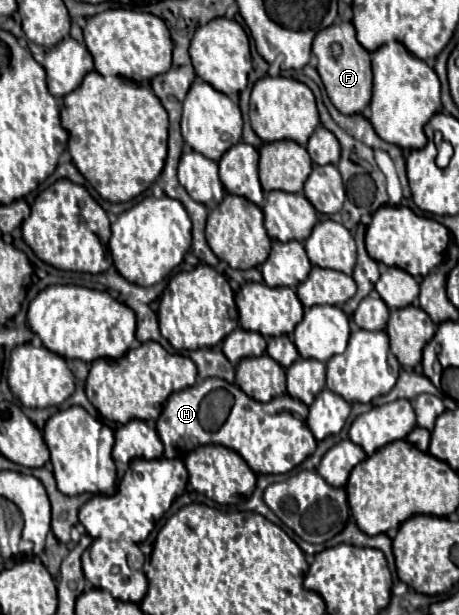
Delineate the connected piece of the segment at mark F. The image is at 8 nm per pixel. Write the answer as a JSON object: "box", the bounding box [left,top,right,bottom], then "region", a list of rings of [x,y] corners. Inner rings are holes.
{"box":[312,21,372,115],"region":[[[338,21],[332,27],[322,29],[312,43],[312,53],[316,55],[316,69],[322,77],[322,83],[326,87],[326,93],[334,107],[342,115],[358,115],[362,113],[372,97],[372,69],[370,69],[370,53],[358,43],[356,39],[356,29],[348,21]],[[340,43],[342,45],[342,55],[332,59],[330,57],[330,45]]]}

